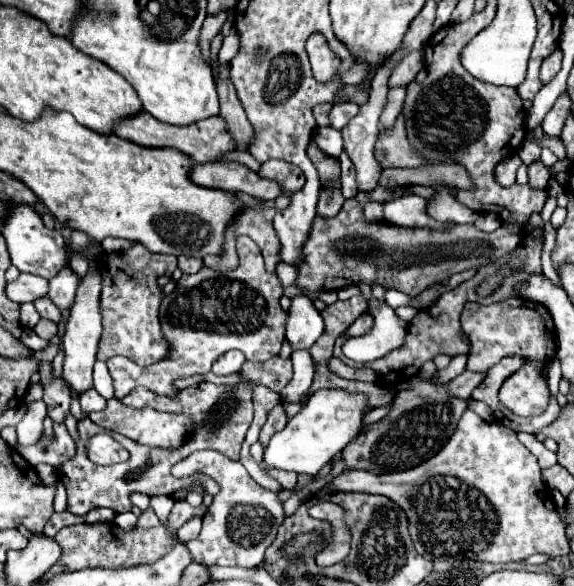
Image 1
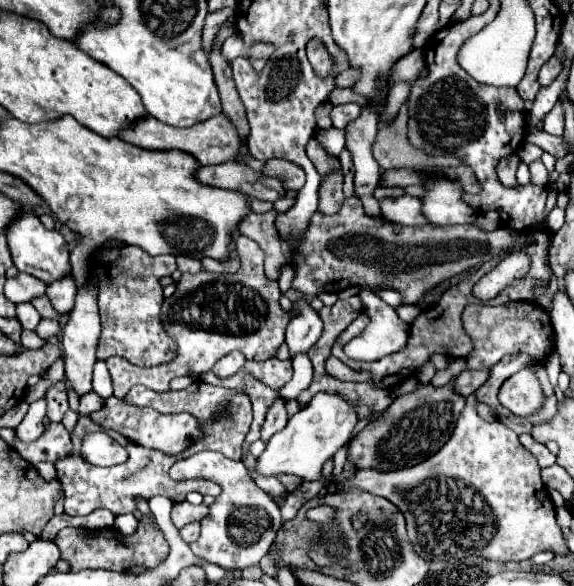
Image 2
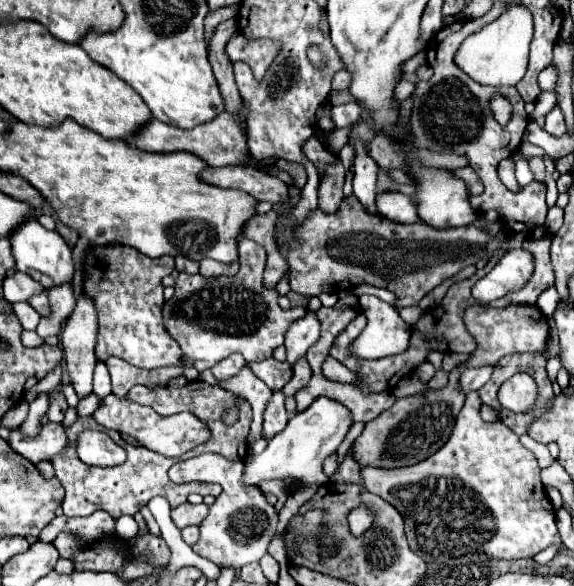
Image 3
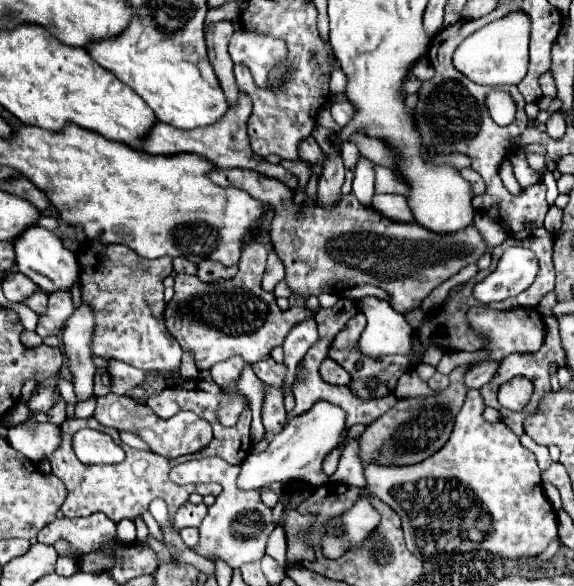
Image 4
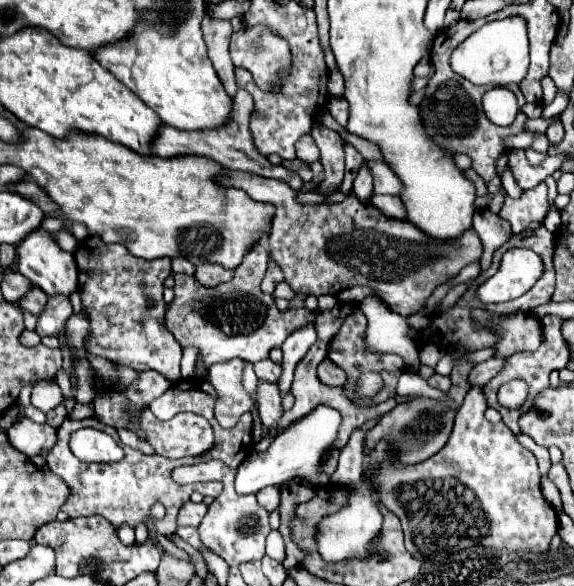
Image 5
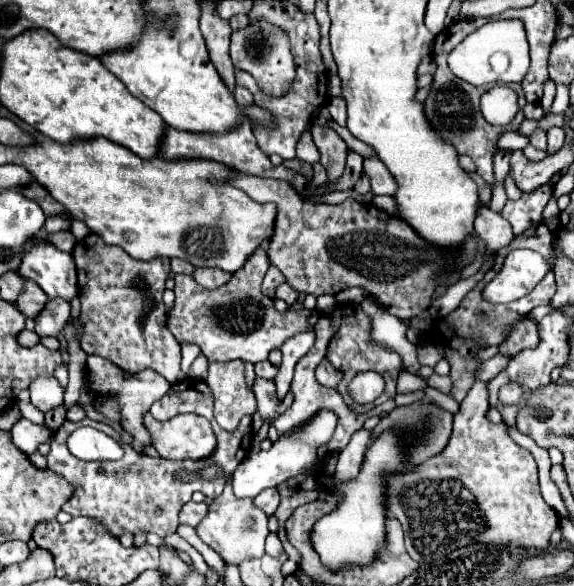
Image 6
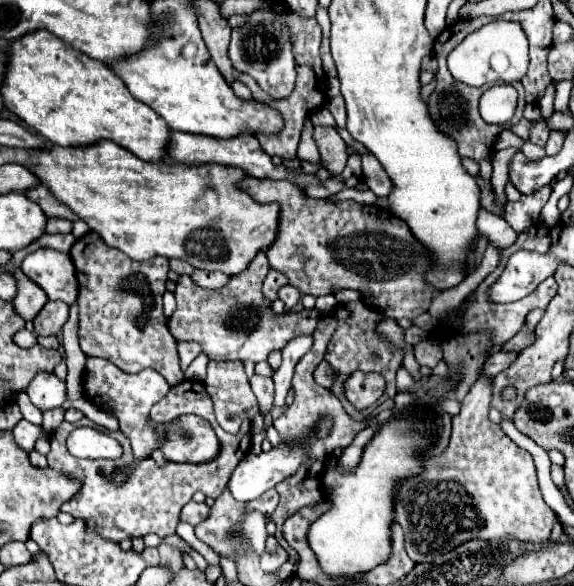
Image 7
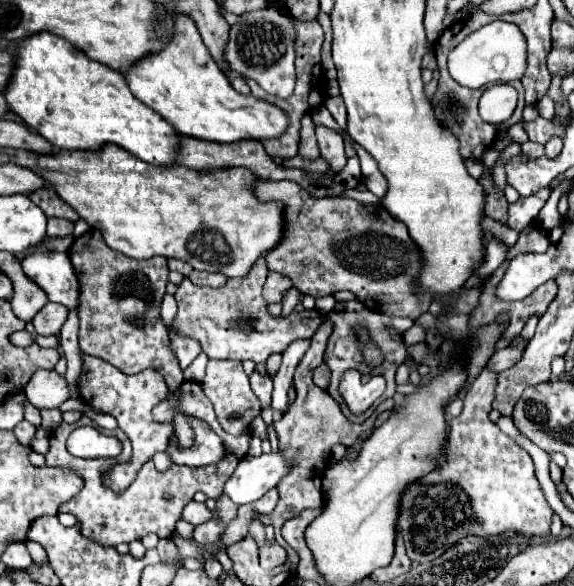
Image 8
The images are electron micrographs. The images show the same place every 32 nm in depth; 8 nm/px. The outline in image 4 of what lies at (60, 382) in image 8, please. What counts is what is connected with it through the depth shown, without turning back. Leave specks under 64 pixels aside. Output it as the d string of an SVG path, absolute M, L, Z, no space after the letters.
M38 390L30 398L28 406L30 406L32 412L48 412L50 406L56 402L56 398L58 398L58 392L56 390Z

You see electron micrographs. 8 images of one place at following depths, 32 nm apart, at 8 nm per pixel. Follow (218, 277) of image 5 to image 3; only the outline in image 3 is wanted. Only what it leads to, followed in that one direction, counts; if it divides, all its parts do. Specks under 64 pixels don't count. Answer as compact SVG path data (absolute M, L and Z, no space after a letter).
M202 260L200 262L202 276L232 276L236 272L238 272L238 262L232 262L232 264L220 264L216 260Z

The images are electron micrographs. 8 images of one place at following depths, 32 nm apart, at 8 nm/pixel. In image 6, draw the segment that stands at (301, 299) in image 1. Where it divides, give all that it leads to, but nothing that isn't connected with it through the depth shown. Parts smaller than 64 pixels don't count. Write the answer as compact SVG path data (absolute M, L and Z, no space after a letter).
M308 330L308 332L300 332L298 336L292 336L284 342L284 346L280 348L282 350L282 364L280 364L280 372L276 376L276 388L278 388L278 398L282 400L286 396L286 392L290 390L290 382L292 382L292 376L294 376L294 366L296 362L312 348L316 340L316 334L314 330Z

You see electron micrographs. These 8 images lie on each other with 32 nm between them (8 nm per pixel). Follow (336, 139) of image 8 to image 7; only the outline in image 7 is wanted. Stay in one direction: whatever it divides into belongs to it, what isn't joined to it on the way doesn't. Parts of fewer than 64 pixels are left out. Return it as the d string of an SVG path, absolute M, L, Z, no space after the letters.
M314 126L314 140L320 150L320 164L326 166L330 176L338 176L344 170L348 148L340 134L328 126Z

